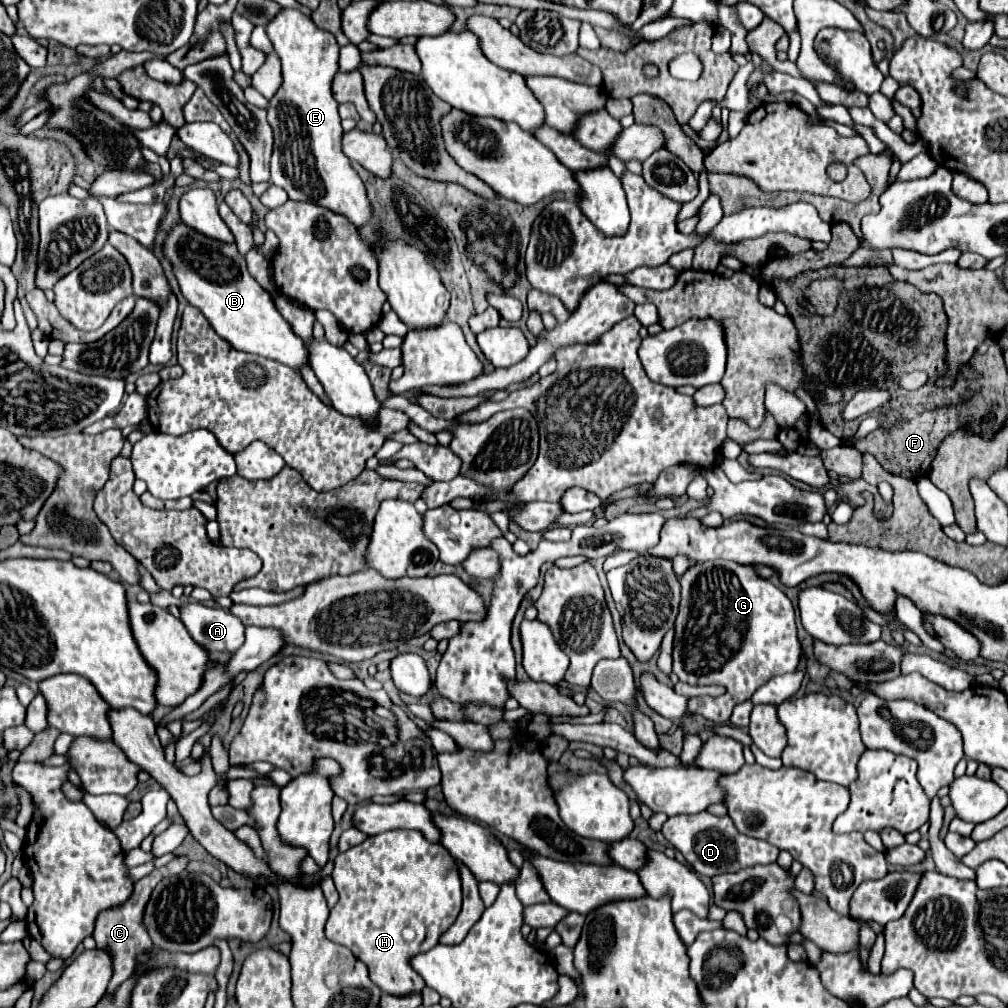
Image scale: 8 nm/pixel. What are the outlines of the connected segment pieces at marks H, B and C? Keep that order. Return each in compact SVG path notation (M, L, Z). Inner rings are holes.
M390 830L376 836L368 836L362 844L338 854L334 860L332 880L340 900L330 910L326 922L328 940L342 944L362 960L370 970L370 980L386 994L404 996L424 988L424 980L416 974L408 960L414 954L426 952L438 944L438 938L454 924L462 908L462 886L456 858L442 846L428 842L420 832L414 830Z
M180 220L164 240L164 256L172 262L180 292L188 304L198 308L210 326L236 350L278 360L294 370L308 364L304 342L280 316L270 294L252 278L246 268L246 258L236 250L236 244L222 244L208 236L200 236L200 232L186 228Z
M180 856L180 858L172 860L170 864L166 864L164 868L160 868L158 872L152 872L152 874L144 876L142 880L136 882L134 892L132 892L132 896L128 898L128 902L124 902L124 904L118 906L118 908L106 910L106 912L102 912L102 914L98 916L96 930L94 930L94 940L96 940L96 946L98 946L98 948L104 948L104 950L112 956L112 964L114 964L114 976L112 976L110 984L108 984L108 990L106 990L108 996L114 996L114 990L120 988L120 984L122 984L128 976L132 976L136 956L142 954L142 952L148 952L148 950L152 948L152 940L150 940L150 936L148 936L148 930L144 928L142 918L144 918L144 908L146 908L146 904L148 904L148 900L150 900L150 894L152 894L154 886L156 886L162 878L168 878L168 876L172 876L172 874L182 872L182 870L186 868L186 864L188 864L188 860L186 860L184 856Z

